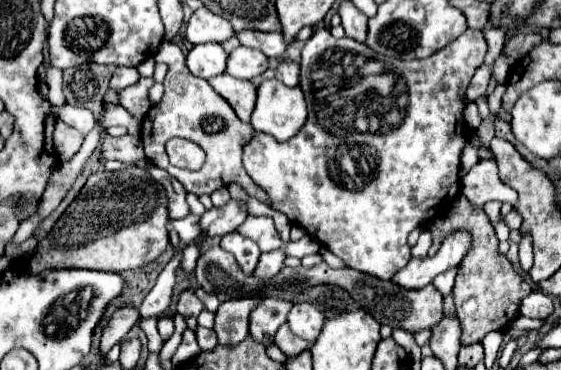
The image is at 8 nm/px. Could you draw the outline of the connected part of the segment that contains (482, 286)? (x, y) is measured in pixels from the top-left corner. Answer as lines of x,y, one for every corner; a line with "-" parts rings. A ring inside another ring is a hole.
457,195
453,209
445,217
433,221
433,225
429,227
433,245
429,249
428,256
432,257
437,253
439,239
443,239
453,229
467,229
473,235
473,247
467,253
467,257
461,261
453,287
455,311
463,325
461,343
473,345
473,343
481,343
483,337
491,331
503,331
519,315
521,299
531,293
531,285
527,283
525,275
517,273
511,261
499,253
499,241
493,233
493,225
489,223
483,209
473,207
465,195

